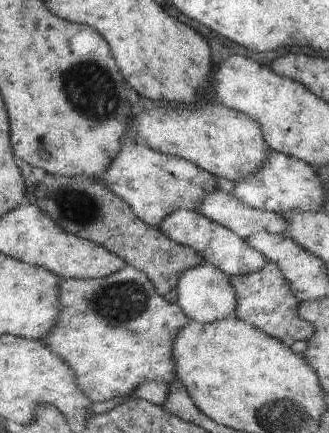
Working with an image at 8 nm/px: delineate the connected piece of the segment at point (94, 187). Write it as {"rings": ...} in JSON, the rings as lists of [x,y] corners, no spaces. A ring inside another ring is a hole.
{"rings":[[[45,174],[45,178],[35,190],[35,196],[41,211],[49,218],[53,218],[57,226],[61,226],[69,234],[104,246],[108,251],[120,256],[127,265],[141,270],[141,273],[149,278],[157,294],[162,297],[177,288],[181,272],[204,263],[201,254],[197,254],[193,248],[168,239],[160,227],[145,224],[131,210],[127,202],[100,181],[85,176],[62,177]],[[117,232],[123,236],[123,242],[119,240]],[[121,246],[123,246],[123,254],[121,254]]]}

